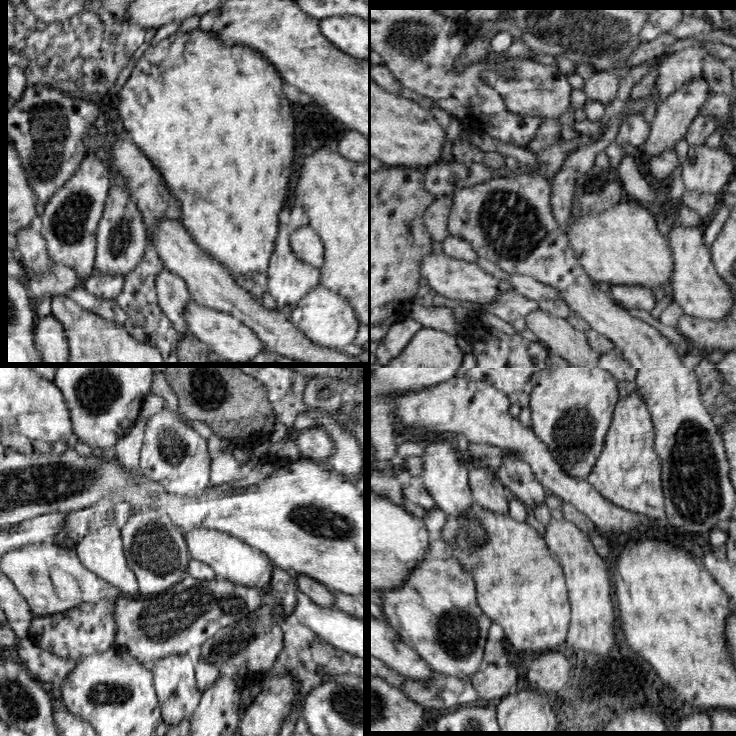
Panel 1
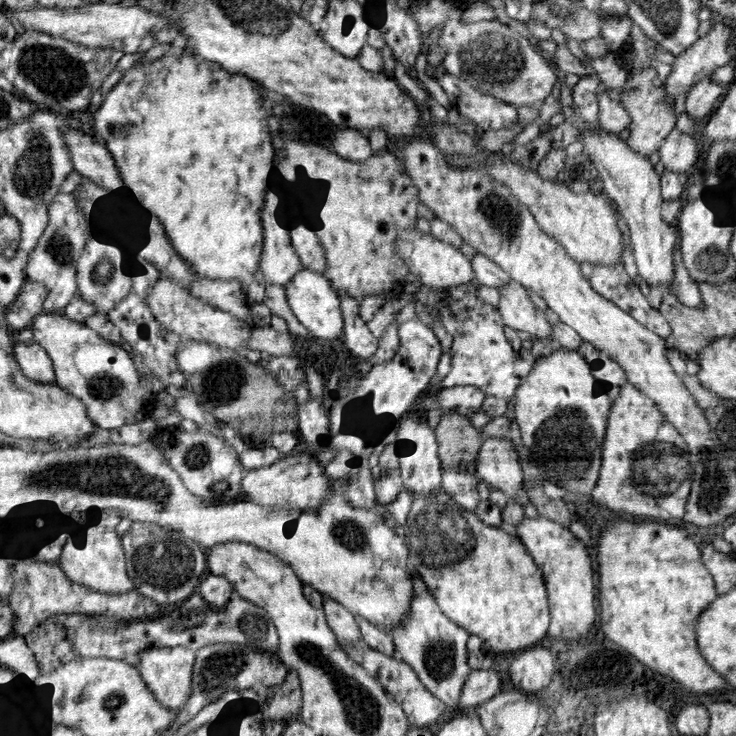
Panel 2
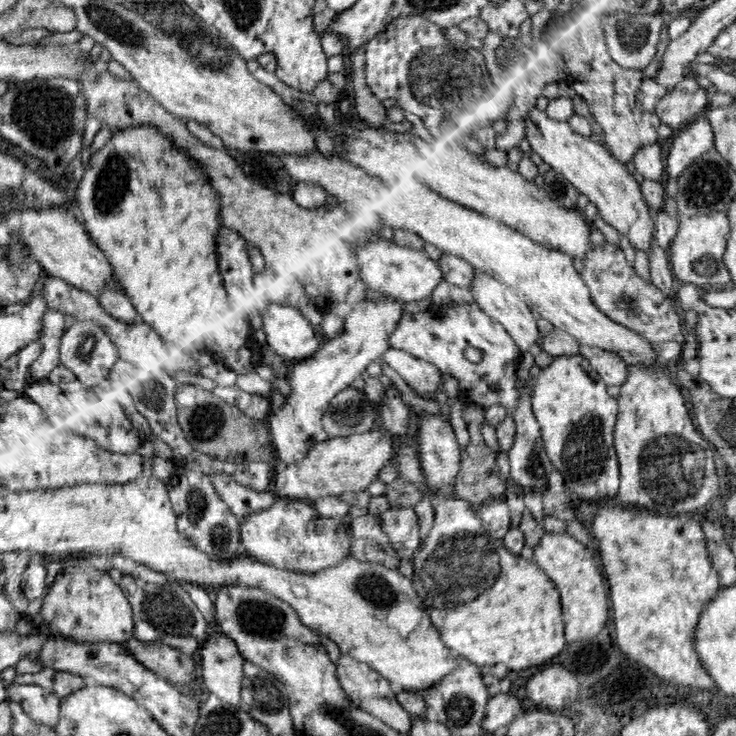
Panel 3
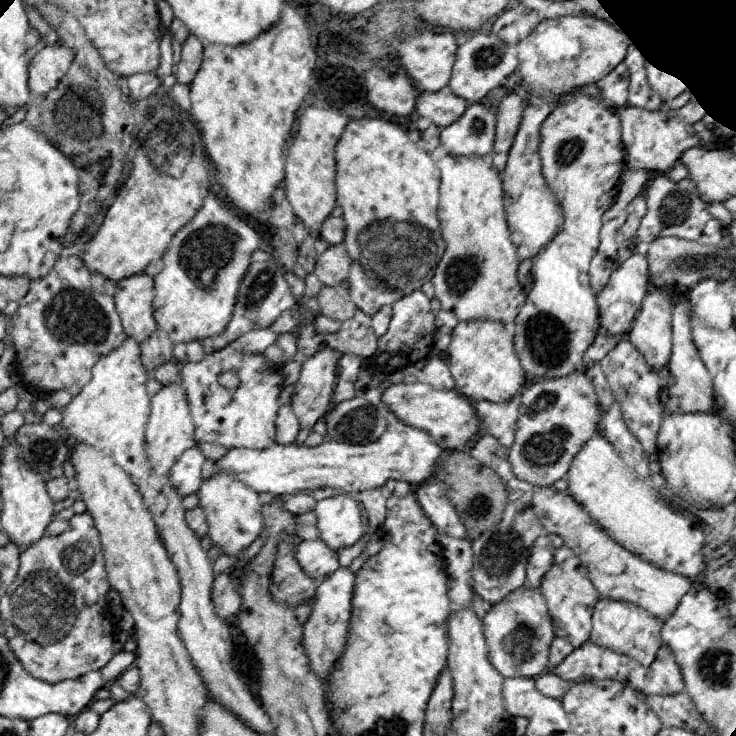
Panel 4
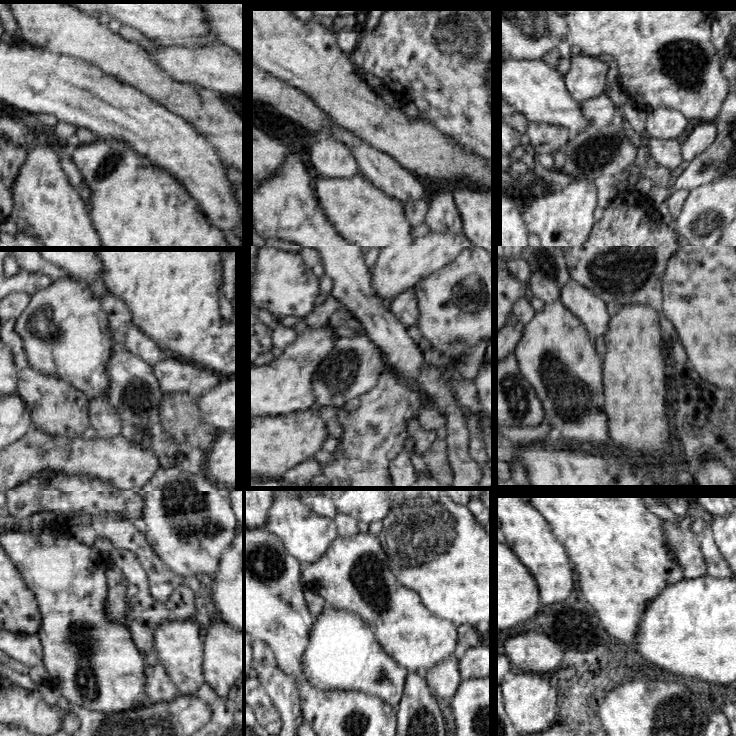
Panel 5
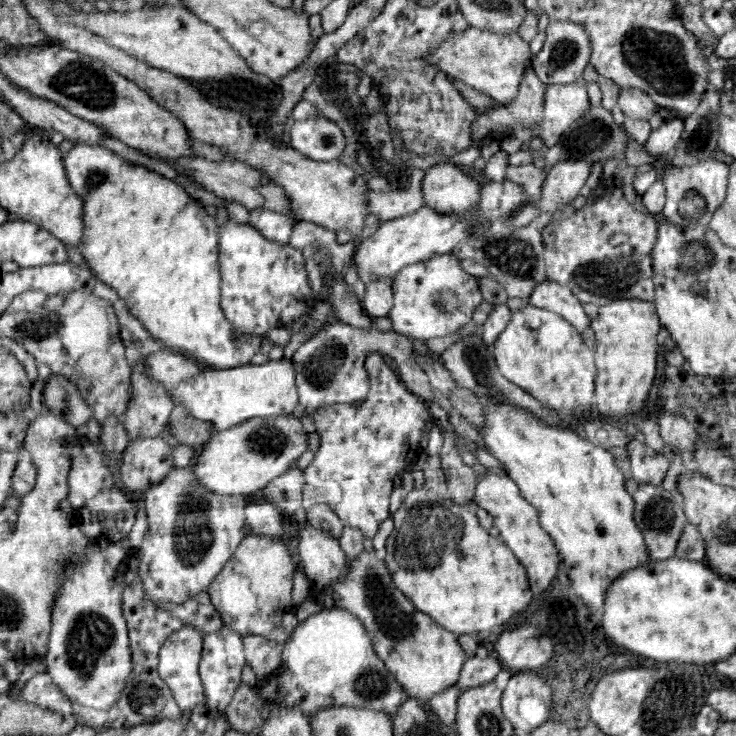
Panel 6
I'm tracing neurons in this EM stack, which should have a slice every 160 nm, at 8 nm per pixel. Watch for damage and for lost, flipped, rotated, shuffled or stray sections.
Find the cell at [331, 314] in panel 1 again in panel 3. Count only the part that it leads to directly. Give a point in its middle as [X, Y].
[288, 333]

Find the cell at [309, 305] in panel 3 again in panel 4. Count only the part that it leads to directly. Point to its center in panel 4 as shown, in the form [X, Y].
[317, 560]

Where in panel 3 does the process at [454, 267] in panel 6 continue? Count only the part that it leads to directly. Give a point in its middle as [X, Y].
[438, 336]

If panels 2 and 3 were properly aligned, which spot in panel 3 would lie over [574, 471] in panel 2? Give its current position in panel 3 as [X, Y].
[594, 485]

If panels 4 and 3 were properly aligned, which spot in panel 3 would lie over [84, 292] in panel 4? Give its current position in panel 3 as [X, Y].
[634, 328]

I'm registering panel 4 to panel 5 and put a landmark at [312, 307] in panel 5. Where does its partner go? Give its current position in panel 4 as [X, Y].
[342, 499]

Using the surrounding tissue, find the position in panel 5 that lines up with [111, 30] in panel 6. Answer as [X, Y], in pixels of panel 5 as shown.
[110, 34]

